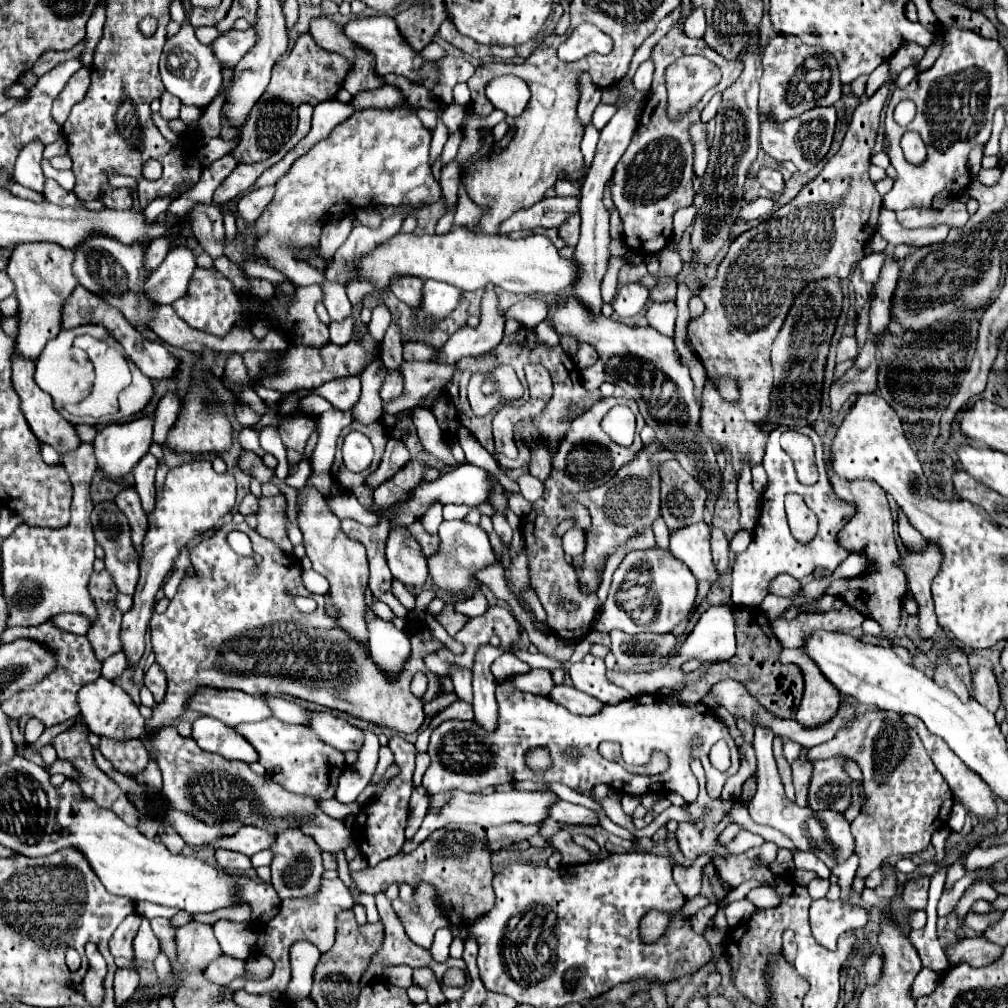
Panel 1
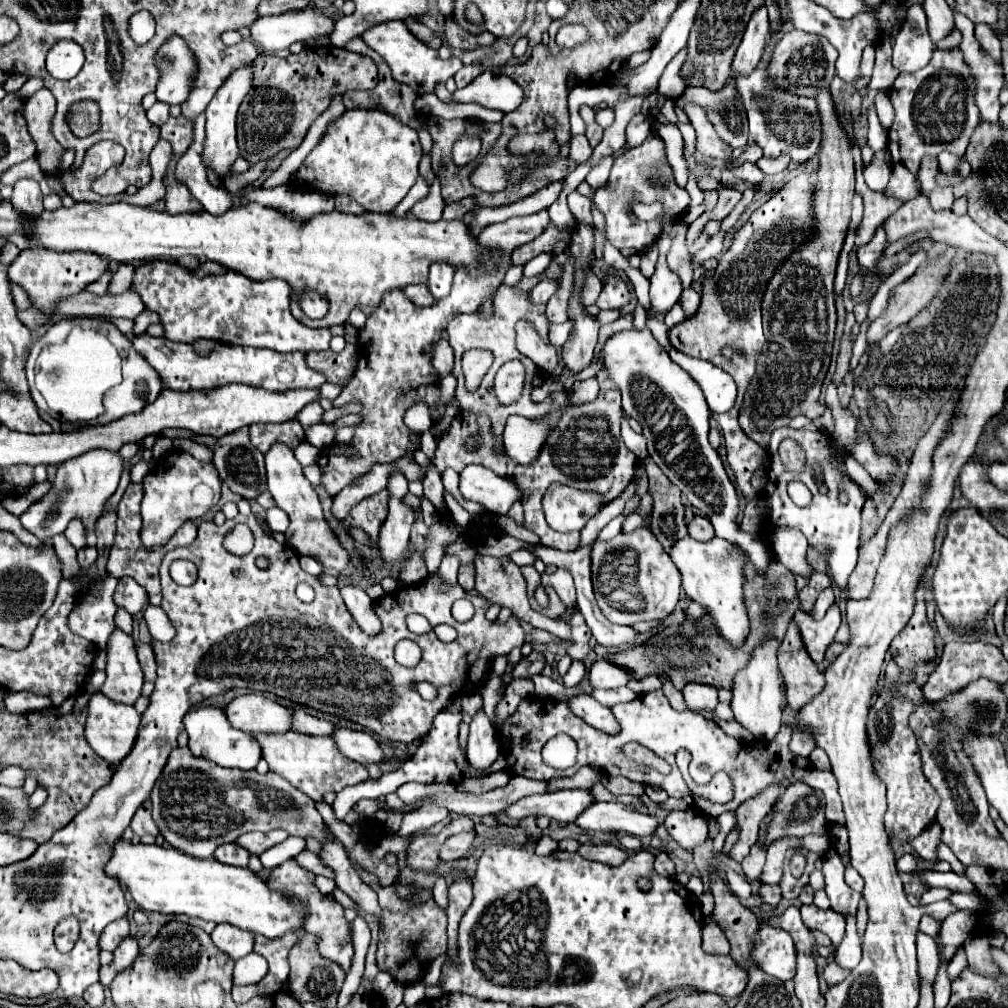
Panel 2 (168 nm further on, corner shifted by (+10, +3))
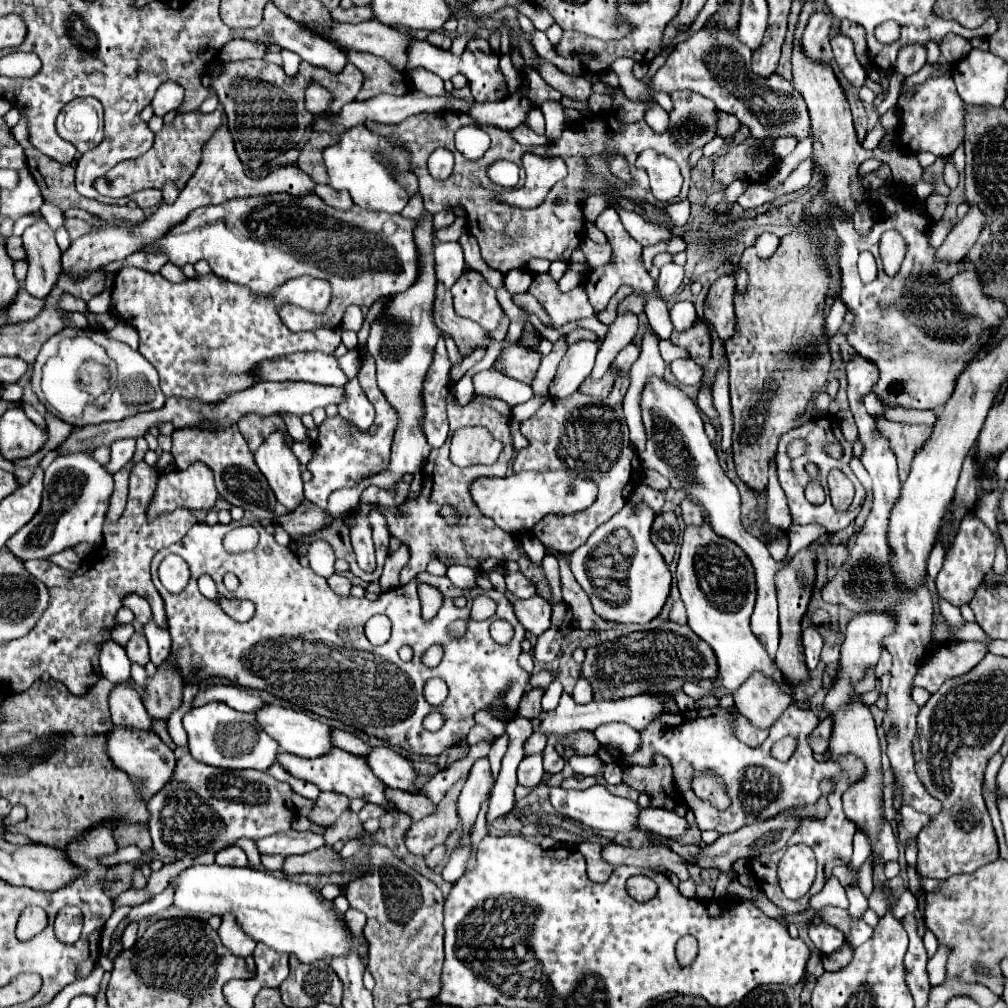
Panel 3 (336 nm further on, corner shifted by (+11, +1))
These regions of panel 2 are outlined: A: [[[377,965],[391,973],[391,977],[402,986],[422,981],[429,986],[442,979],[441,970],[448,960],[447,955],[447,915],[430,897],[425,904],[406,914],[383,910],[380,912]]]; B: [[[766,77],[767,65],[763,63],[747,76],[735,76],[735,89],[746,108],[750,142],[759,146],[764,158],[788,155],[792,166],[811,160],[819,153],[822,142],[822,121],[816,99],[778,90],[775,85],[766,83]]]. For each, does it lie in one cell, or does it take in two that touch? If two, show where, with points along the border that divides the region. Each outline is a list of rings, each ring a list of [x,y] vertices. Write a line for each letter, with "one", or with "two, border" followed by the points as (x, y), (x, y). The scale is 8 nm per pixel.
A: two, border (446, 952), (442, 952), (427, 967), (421, 980)
B: one

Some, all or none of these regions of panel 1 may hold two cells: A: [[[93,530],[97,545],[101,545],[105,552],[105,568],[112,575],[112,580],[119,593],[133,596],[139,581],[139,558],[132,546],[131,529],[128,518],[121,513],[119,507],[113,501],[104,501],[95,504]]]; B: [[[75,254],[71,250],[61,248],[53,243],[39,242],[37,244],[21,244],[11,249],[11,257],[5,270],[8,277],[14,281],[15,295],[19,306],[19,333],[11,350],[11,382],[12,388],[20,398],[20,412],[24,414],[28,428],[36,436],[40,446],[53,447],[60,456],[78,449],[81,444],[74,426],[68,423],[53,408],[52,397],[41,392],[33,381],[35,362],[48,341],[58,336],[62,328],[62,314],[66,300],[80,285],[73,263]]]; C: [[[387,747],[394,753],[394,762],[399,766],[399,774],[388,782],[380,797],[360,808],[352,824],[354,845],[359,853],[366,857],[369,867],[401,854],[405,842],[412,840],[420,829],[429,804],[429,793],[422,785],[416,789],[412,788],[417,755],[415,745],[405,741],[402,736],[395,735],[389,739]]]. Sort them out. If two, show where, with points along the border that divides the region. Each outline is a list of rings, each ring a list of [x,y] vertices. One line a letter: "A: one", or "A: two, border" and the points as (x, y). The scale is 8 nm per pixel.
A: one
B: two, border (15, 345), (20, 353), (35, 361)
C: two, border (413, 789), (408, 801), (408, 814), (404, 830), (404, 835), (407, 839)

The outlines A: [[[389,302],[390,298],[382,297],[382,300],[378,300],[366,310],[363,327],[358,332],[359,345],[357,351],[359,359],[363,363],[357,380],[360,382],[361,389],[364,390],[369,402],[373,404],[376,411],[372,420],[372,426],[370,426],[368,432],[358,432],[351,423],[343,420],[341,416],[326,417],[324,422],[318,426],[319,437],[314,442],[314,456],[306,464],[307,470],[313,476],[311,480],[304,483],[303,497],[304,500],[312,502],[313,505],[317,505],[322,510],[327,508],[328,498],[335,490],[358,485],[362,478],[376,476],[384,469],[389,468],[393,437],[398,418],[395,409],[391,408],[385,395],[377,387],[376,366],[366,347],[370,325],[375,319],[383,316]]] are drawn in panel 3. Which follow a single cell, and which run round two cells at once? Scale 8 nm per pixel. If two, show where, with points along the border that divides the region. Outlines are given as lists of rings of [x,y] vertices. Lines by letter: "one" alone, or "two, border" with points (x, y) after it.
A: one

